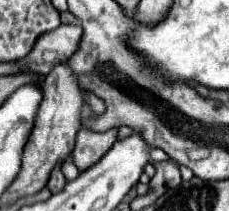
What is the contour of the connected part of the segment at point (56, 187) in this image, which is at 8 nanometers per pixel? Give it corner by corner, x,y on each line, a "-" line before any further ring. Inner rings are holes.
58,163
58,167
54,167
54,171
50,173
50,179
48,179
48,187
50,187
52,193
58,193
64,187
64,183
66,183
60,167
62,167
62,163

